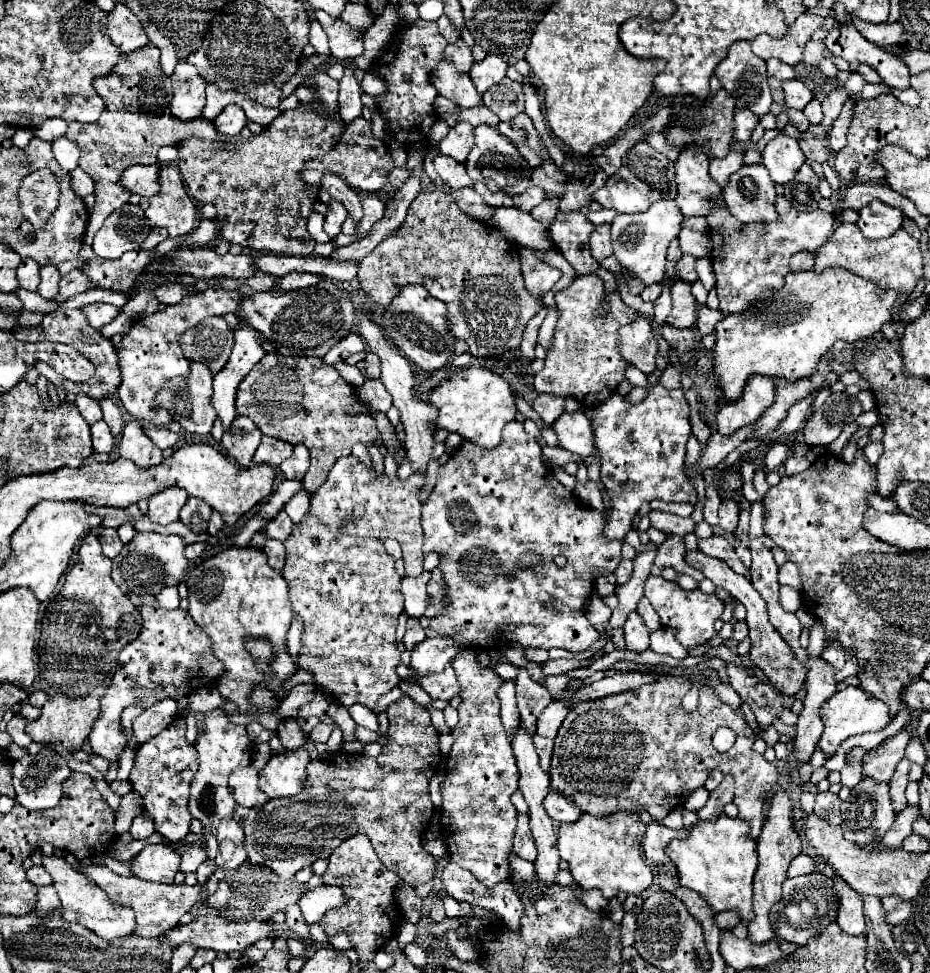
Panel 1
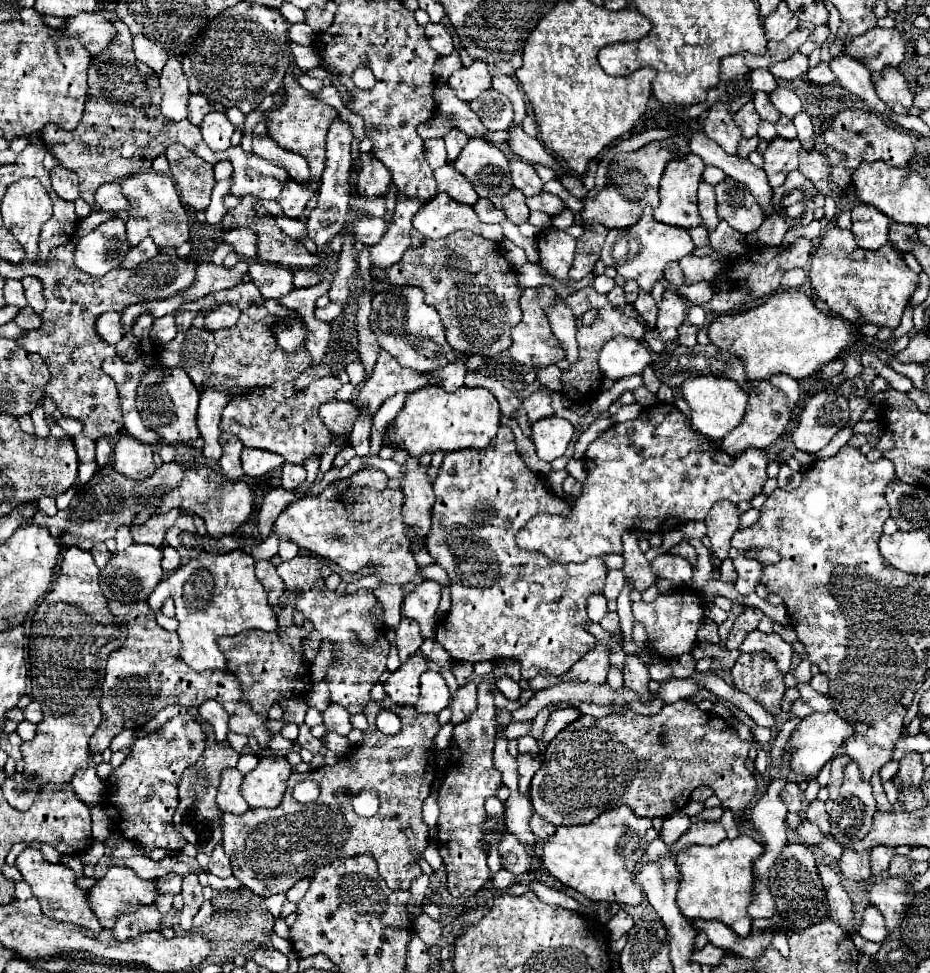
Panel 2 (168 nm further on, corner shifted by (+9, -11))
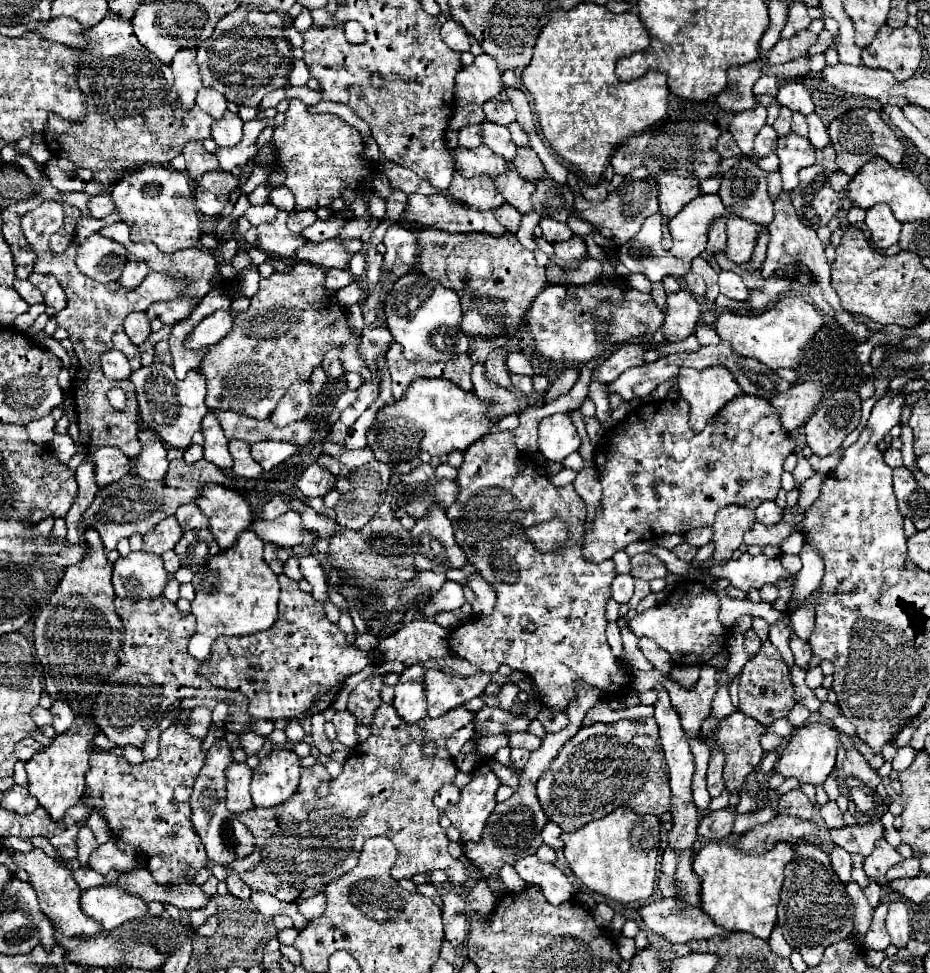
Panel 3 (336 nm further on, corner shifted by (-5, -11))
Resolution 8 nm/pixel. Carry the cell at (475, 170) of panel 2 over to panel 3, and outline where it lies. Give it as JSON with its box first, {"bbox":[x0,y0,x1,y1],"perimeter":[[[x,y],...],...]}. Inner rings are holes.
{"bbox":[456,145,508,179],"perimeter":[[[480,145],[476,149],[458,147],[456,149],[456,169],[466,179],[476,177],[480,173],[496,177],[496,175],[500,175],[500,171],[508,169],[508,163],[506,163],[506,159],[500,159],[498,155],[488,151],[488,147],[484,147],[484,145]]]}

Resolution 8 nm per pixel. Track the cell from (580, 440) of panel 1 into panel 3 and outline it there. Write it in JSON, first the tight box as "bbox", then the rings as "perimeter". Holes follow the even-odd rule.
{"bbox":[538,413,580,461],"perimeter":[[[556,413],[538,425],[538,451],[548,461],[564,461],[570,453],[578,451],[580,437],[570,421],[570,415]]]}

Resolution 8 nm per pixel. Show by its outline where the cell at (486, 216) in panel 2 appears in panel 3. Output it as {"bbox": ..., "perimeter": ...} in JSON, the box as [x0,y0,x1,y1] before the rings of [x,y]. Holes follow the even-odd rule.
{"bbox":[494,203,522,235],"perimeter":[[[504,203],[502,207],[498,207],[498,209],[494,211],[494,215],[496,215],[496,219],[506,227],[506,231],[508,231],[508,233],[516,235],[518,227],[520,227],[520,217],[522,217],[522,213],[520,213],[520,211],[516,211],[516,207],[512,207],[512,205]]]}

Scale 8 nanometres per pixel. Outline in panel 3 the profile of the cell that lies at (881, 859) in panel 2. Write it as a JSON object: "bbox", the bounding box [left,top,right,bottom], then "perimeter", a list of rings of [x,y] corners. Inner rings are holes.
{"bbox":[864,839,902,883],"perimeter":[[[878,839],[872,855],[864,859],[864,873],[872,877],[876,883],[884,883],[886,871],[896,863],[900,863],[900,857],[902,855],[886,839]]]}

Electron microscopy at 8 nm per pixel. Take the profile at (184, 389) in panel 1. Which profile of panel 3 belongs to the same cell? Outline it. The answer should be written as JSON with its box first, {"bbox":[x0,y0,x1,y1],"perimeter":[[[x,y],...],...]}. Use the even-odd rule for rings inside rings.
{"bbox":[132,363,208,449],"perimeter":[[[152,363],[150,367],[142,367],[132,373],[132,383],[138,397],[138,413],[142,417],[142,423],[156,431],[160,439],[176,449],[186,449],[190,445],[190,439],[196,431],[200,431],[200,423],[204,415],[208,413],[204,405],[206,397],[206,379],[200,375],[200,371],[192,369],[188,371],[184,381],[178,381],[174,375],[174,369],[162,363]]]}

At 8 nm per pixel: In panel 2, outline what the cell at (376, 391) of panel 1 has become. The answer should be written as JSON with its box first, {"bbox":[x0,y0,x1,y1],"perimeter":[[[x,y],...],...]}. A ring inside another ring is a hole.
{"bbox":[354,351,434,415],"perimeter":[[[380,351],[372,377],[366,379],[366,383],[362,385],[362,391],[356,397],[354,405],[360,411],[368,411],[370,415],[374,415],[380,409],[380,405],[394,393],[416,391],[416,389],[432,383],[432,379],[434,379],[432,373],[418,375],[412,369],[400,367],[386,351]]]}

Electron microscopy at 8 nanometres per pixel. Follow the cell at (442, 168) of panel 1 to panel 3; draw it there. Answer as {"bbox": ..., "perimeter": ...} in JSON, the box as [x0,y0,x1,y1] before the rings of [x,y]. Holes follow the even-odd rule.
{"bbox":[446,173,504,211],"perimeter":[[[454,173],[450,187],[446,189],[450,195],[460,199],[472,209],[488,211],[488,209],[498,209],[504,205],[504,197],[500,195],[498,187],[488,175],[478,175],[472,179],[464,179],[460,173]]]}

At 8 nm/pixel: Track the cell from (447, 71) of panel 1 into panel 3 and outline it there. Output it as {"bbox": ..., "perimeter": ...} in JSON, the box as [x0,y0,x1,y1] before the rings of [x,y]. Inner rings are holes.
{"bbox":[482,123,516,163],"perimeter":[[[482,123],[482,143],[492,149],[496,155],[504,157],[508,163],[514,161],[516,155],[516,145],[510,139],[508,127],[496,125],[496,123]]]}

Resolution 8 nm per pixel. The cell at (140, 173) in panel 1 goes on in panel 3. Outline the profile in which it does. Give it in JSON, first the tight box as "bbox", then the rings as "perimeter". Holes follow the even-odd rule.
{"bbox":[88,195,114,219],"perimeter":[[[94,195],[88,201],[88,211],[90,211],[90,217],[102,219],[114,211],[112,199],[108,199],[108,195]]]}

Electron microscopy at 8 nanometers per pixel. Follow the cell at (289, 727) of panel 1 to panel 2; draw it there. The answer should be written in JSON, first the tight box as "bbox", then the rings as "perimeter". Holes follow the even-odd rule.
{"bbox":[90,603,274,753],"perimeter":[[[110,603],[110,611],[120,617],[122,623],[128,625],[128,637],[118,651],[108,655],[106,675],[102,683],[102,723],[96,733],[90,737],[90,753],[102,753],[110,747],[114,735],[118,735],[124,727],[142,727],[146,725],[158,711],[168,705],[184,705],[198,707],[206,699],[216,699],[230,715],[230,731],[242,733],[248,737],[256,737],[262,749],[268,749],[274,733],[266,727],[268,717],[254,713],[250,703],[246,701],[238,679],[230,671],[194,671],[180,659],[182,641],[178,633],[170,633],[156,623],[154,613],[146,603]]]}

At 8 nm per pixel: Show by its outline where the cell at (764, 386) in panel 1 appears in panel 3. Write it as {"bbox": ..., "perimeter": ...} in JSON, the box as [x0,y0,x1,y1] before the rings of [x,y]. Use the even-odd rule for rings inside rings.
{"bbox":[678,365,742,433],"perimeter":[[[712,365],[702,371],[682,367],[678,373],[678,393],[690,403],[690,427],[700,433],[720,407],[742,391],[726,367]]]}

